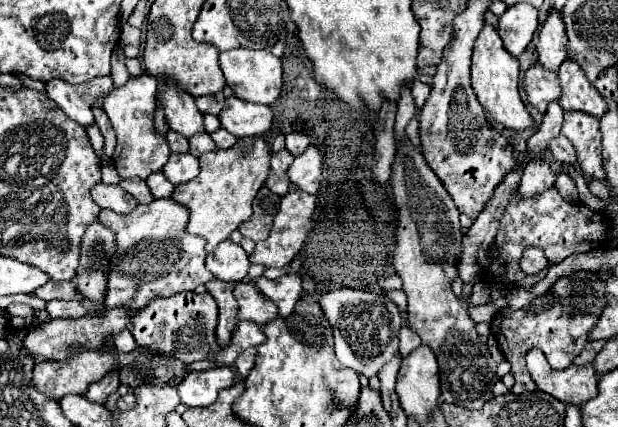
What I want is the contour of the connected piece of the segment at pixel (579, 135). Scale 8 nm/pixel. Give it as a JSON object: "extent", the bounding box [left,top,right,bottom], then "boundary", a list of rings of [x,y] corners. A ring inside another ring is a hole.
{"extent":[562,112,602,180],"boundary":[[[564,112],[562,134],[574,144],[582,172],[602,180],[602,134],[598,132],[598,124],[600,120],[586,116],[586,112]]]}

